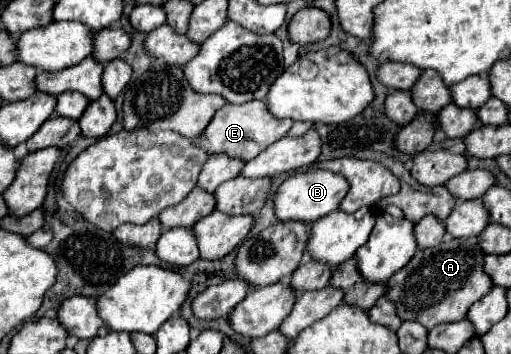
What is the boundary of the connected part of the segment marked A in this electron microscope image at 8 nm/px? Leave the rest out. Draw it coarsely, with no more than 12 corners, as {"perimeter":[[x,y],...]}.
{"perimeter":[[476,238],[418,250],[386,282],[400,320],[458,322],[492,288]]}

